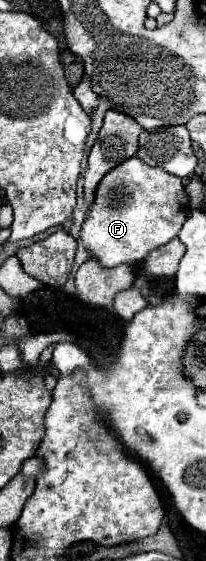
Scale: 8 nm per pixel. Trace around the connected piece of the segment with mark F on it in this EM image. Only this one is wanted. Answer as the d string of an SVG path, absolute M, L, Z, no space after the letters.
M132 156L100 180L88 218L82 224L80 240L90 256L104 268L114 268L118 264L136 266L154 248L160 248L178 236L188 210L190 206L182 178L168 174L158 166L148 166Z

